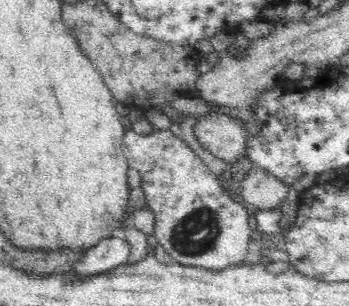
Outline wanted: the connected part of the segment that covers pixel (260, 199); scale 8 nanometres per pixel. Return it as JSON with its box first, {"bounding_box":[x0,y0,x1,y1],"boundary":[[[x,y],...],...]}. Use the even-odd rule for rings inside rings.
{"bounding_box":[238,167,291,210],"boundary":[[[251,167],[238,185],[244,201],[257,210],[280,207],[287,199],[291,186],[259,167]]]}

